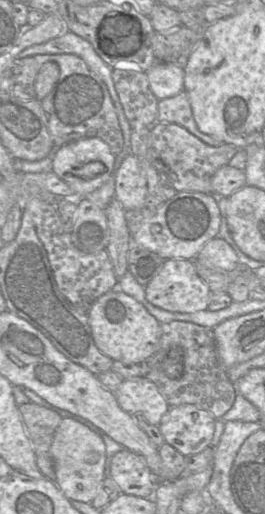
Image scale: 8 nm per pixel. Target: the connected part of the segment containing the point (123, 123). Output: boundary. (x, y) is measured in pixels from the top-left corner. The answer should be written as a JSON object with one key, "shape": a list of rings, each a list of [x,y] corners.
{"shape":[[[67,31],[66,33],[53,38],[45,43],[33,45],[28,47],[16,55],[16,60],[34,56],[38,54],[73,54],[85,61],[89,68],[96,73],[102,81],[106,84],[110,97],[112,99],[121,131],[124,138],[124,149],[115,157],[115,170],[120,166],[123,159],[127,154],[131,153],[130,137],[132,127],[128,122],[118,94],[115,90],[112,80],[112,70],[100,56],[96,53],[93,46],[82,37],[73,32]]]}

